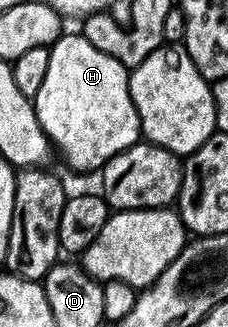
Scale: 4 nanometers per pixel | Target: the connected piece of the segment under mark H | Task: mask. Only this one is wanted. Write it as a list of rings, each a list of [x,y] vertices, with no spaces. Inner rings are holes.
[[[63,33],[50,47],[48,56],[48,72],[44,76],[44,84],[40,92],[32,100],[34,111],[40,120],[40,128],[48,136],[51,147],[62,153],[62,158],[74,170],[101,171],[102,165],[112,156],[124,152],[129,146],[140,141],[142,129],[136,112],[136,104],[132,104],[130,95],[130,70],[120,60],[108,56],[108,52],[100,52],[100,48],[92,48],[81,33]]]

